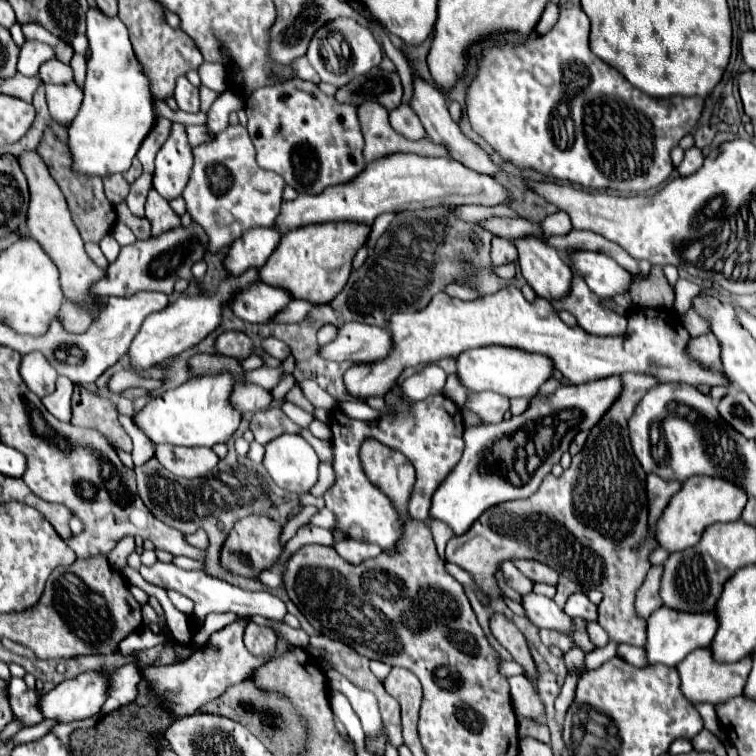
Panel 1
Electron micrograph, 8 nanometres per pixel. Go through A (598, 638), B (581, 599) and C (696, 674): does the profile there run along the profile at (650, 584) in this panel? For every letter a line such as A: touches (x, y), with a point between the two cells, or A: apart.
A: apart
B: apart
C: apart

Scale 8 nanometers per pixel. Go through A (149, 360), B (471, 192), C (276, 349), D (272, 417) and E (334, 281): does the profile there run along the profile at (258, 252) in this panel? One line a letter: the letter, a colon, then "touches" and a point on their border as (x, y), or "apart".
A: touches (243, 272)
B: touches (276, 230)
C: apart
D: apart
E: touches (271, 253)

